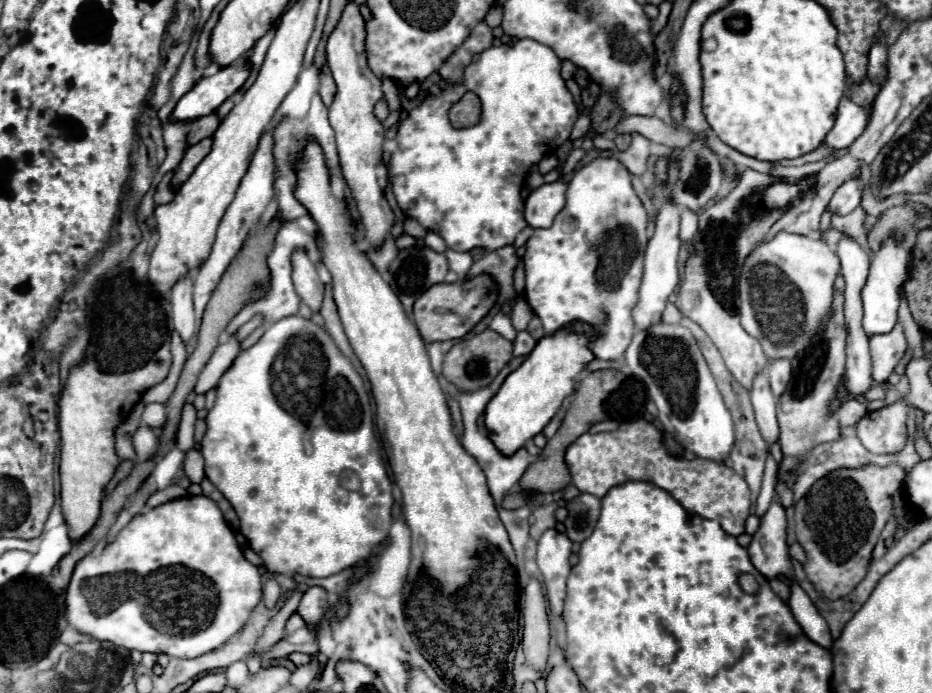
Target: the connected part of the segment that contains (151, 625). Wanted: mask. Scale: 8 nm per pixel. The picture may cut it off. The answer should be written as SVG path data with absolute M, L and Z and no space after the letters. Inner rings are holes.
M198 494L170 500L134 516L100 554L84 556L66 590L66 622L92 640L106 640L126 650L196 658L222 648L238 634L260 600L258 568L244 558L216 502Z

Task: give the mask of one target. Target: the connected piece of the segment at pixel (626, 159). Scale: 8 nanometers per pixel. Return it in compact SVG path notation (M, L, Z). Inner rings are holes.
M632 134L630 148L626 152L618 152L616 158L628 168L628 172L632 172L638 178L644 178L644 174L648 170L648 166L646 166L648 154L650 154L650 142L646 138L642 138L640 134Z

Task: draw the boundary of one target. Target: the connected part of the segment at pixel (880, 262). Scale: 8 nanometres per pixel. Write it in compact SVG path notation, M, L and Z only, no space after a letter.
M888 238L882 248L872 256L870 274L866 280L866 286L862 290L862 302L864 302L864 330L868 336L874 334L886 334L896 326L896 312L898 312L898 288L908 278L910 270L910 252L900 248L900 244L894 238Z

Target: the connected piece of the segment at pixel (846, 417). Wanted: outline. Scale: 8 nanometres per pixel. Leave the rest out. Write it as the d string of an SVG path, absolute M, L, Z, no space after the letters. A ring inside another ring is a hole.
M848 400L840 412L836 412L838 420L842 422L842 426L850 426L850 424L856 424L864 414L866 414L866 404L860 402L860 400Z

